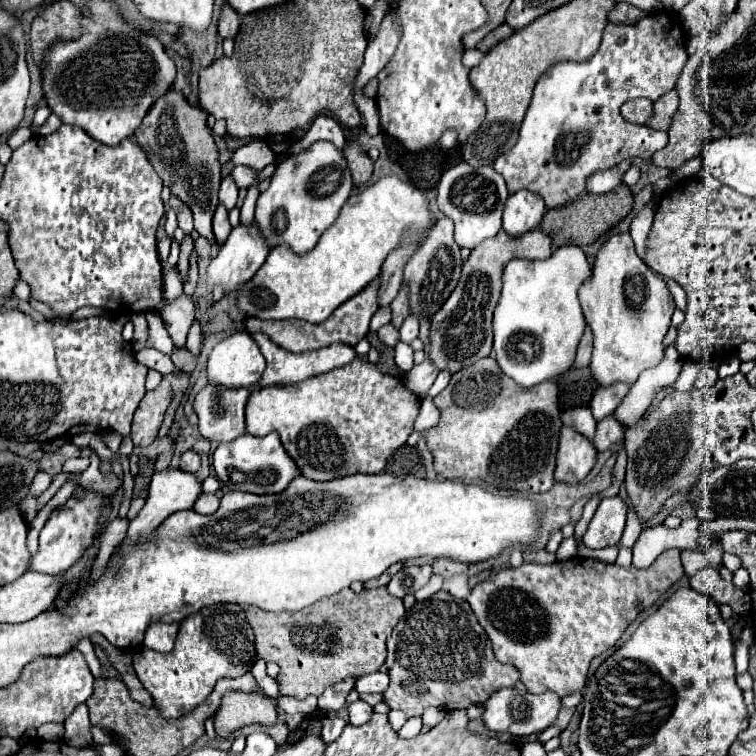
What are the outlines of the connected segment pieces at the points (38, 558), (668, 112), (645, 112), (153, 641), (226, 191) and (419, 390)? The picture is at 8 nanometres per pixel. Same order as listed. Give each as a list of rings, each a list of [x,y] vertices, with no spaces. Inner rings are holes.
[[[85,491],[85,497],[81,501],[71,497],[65,505],[55,509],[51,513],[51,517],[47,519],[45,527],[41,529],[39,551],[31,557],[27,569],[37,571],[37,573],[59,573],[63,569],[69,569],[75,561],[79,561],[83,557],[83,553],[87,551],[87,547],[93,545],[93,541],[99,533],[97,531],[97,517],[99,517],[101,501],[103,501],[101,495],[97,495],[93,491]]]
[[[671,89],[669,93],[665,93],[663,97],[659,97],[659,99],[655,101],[655,115],[653,115],[653,119],[649,121],[649,127],[667,131],[669,121],[671,121],[671,117],[673,117],[673,113],[675,113],[675,109],[677,109],[677,101],[679,101],[679,95],[677,95],[675,91],[677,91],[677,89]]]
[[[631,99],[621,107],[621,115],[635,125],[647,125],[653,105],[649,99]]]
[[[173,621],[173,623],[153,623],[153,625],[145,631],[145,641],[143,641],[143,645],[151,647],[151,649],[155,649],[155,651],[167,653],[167,651],[173,649],[177,631],[179,631],[179,623],[177,623],[177,621]]]
[[[225,177],[225,179],[221,181],[219,203],[221,203],[227,211],[231,211],[231,209],[235,207],[235,203],[237,203],[237,185],[235,185],[235,181],[231,181],[231,177]]]
[[[425,359],[421,365],[415,365],[409,373],[405,373],[405,385],[417,395],[417,397],[425,397],[437,377],[437,369],[429,363],[429,359]]]

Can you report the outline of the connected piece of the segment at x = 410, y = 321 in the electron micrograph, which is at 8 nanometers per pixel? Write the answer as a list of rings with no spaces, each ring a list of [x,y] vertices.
[[[409,315],[409,317],[403,321],[399,333],[401,333],[401,341],[411,343],[411,341],[419,335],[419,321],[417,321],[417,317],[411,317],[411,315]]]

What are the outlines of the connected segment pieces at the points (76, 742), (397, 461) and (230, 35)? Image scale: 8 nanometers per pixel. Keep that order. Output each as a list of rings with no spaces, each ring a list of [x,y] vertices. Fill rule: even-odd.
[[[85,703],[75,708],[75,713],[71,713],[71,719],[65,721],[65,739],[73,747],[89,747],[93,745],[89,719],[89,710]]]
[[[403,445],[401,449],[397,449],[391,455],[391,459],[387,461],[385,471],[395,475],[395,477],[405,477],[405,475],[425,477],[425,465],[421,461],[419,449],[411,447],[411,445]]]
[[[223,5],[221,19],[219,19],[219,35],[223,39],[235,39],[235,33],[239,31],[239,25],[241,25],[239,15],[229,5]]]

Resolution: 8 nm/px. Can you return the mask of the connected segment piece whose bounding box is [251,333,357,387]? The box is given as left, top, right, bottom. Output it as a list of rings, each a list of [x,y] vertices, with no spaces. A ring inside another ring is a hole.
[[[253,333],[251,335],[255,339],[255,343],[259,345],[263,357],[267,359],[267,367],[259,379],[259,387],[271,387],[271,385],[295,385],[303,379],[311,379],[315,375],[321,375],[321,373],[327,373],[335,367],[343,367],[347,365],[349,361],[353,361],[357,357],[355,349],[347,343],[333,343],[329,347],[323,347],[319,351],[305,351],[305,353],[293,353],[293,351],[287,351],[283,347],[279,347],[277,343],[273,343],[267,335],[263,333]]]

